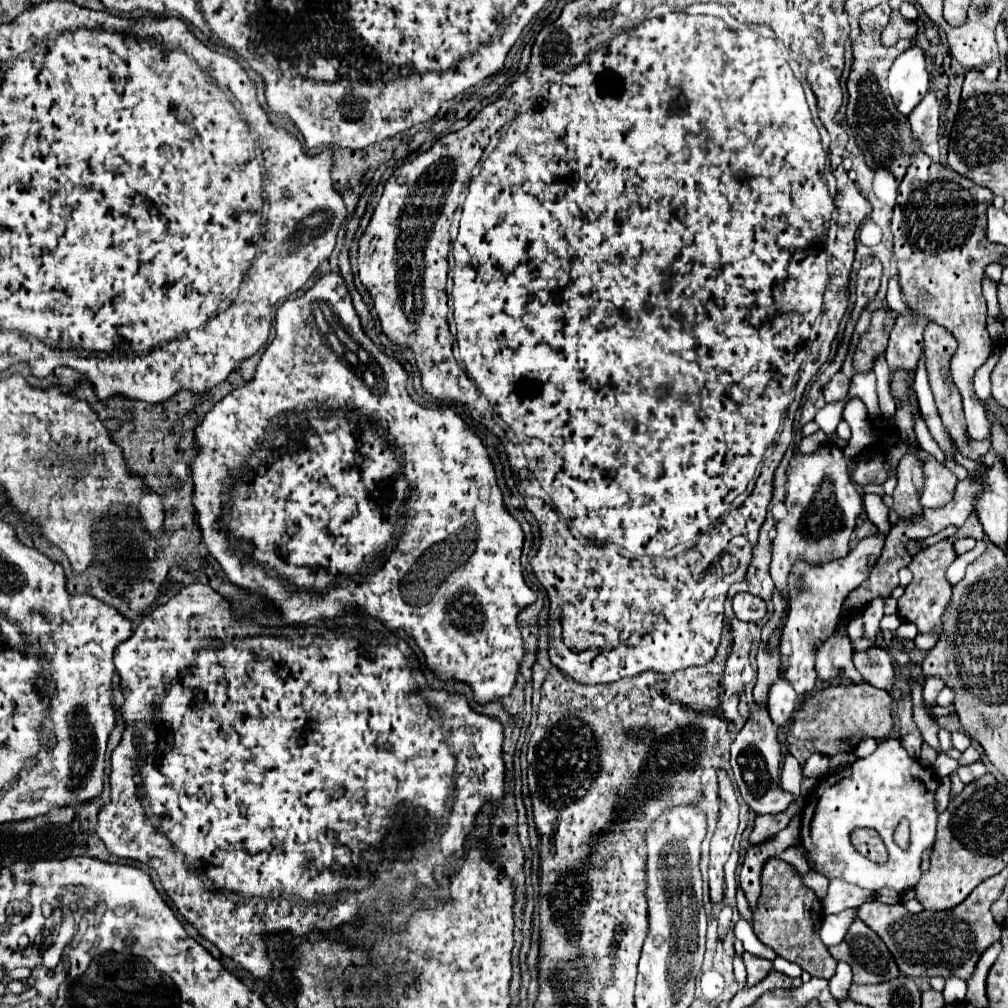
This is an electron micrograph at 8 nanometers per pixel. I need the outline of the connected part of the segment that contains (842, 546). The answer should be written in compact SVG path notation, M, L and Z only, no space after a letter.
M821 446L815 454L797 454L787 468L789 490L785 498L787 516L777 522L777 536L773 540L771 578L779 590L787 594L787 576L795 560L829 562L849 554L849 540L855 528L857 514L863 510L861 496L851 482L847 458L839 446Z

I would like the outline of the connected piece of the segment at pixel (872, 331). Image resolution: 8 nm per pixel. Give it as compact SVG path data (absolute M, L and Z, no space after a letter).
M889 306L879 308L871 316L871 326L869 330L861 336L855 354L853 354L853 370L855 374L865 374L873 370L873 362L877 356L885 354L887 342L889 342L889 332L895 326L895 320L889 318Z

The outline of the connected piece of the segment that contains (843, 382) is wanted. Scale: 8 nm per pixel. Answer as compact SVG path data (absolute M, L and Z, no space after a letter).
M837 372L829 384L823 388L825 394L825 402L837 402L837 400L845 400L847 396L847 376L843 372Z

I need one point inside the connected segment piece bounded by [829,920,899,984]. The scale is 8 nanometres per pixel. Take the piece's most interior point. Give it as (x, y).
(871, 962)

